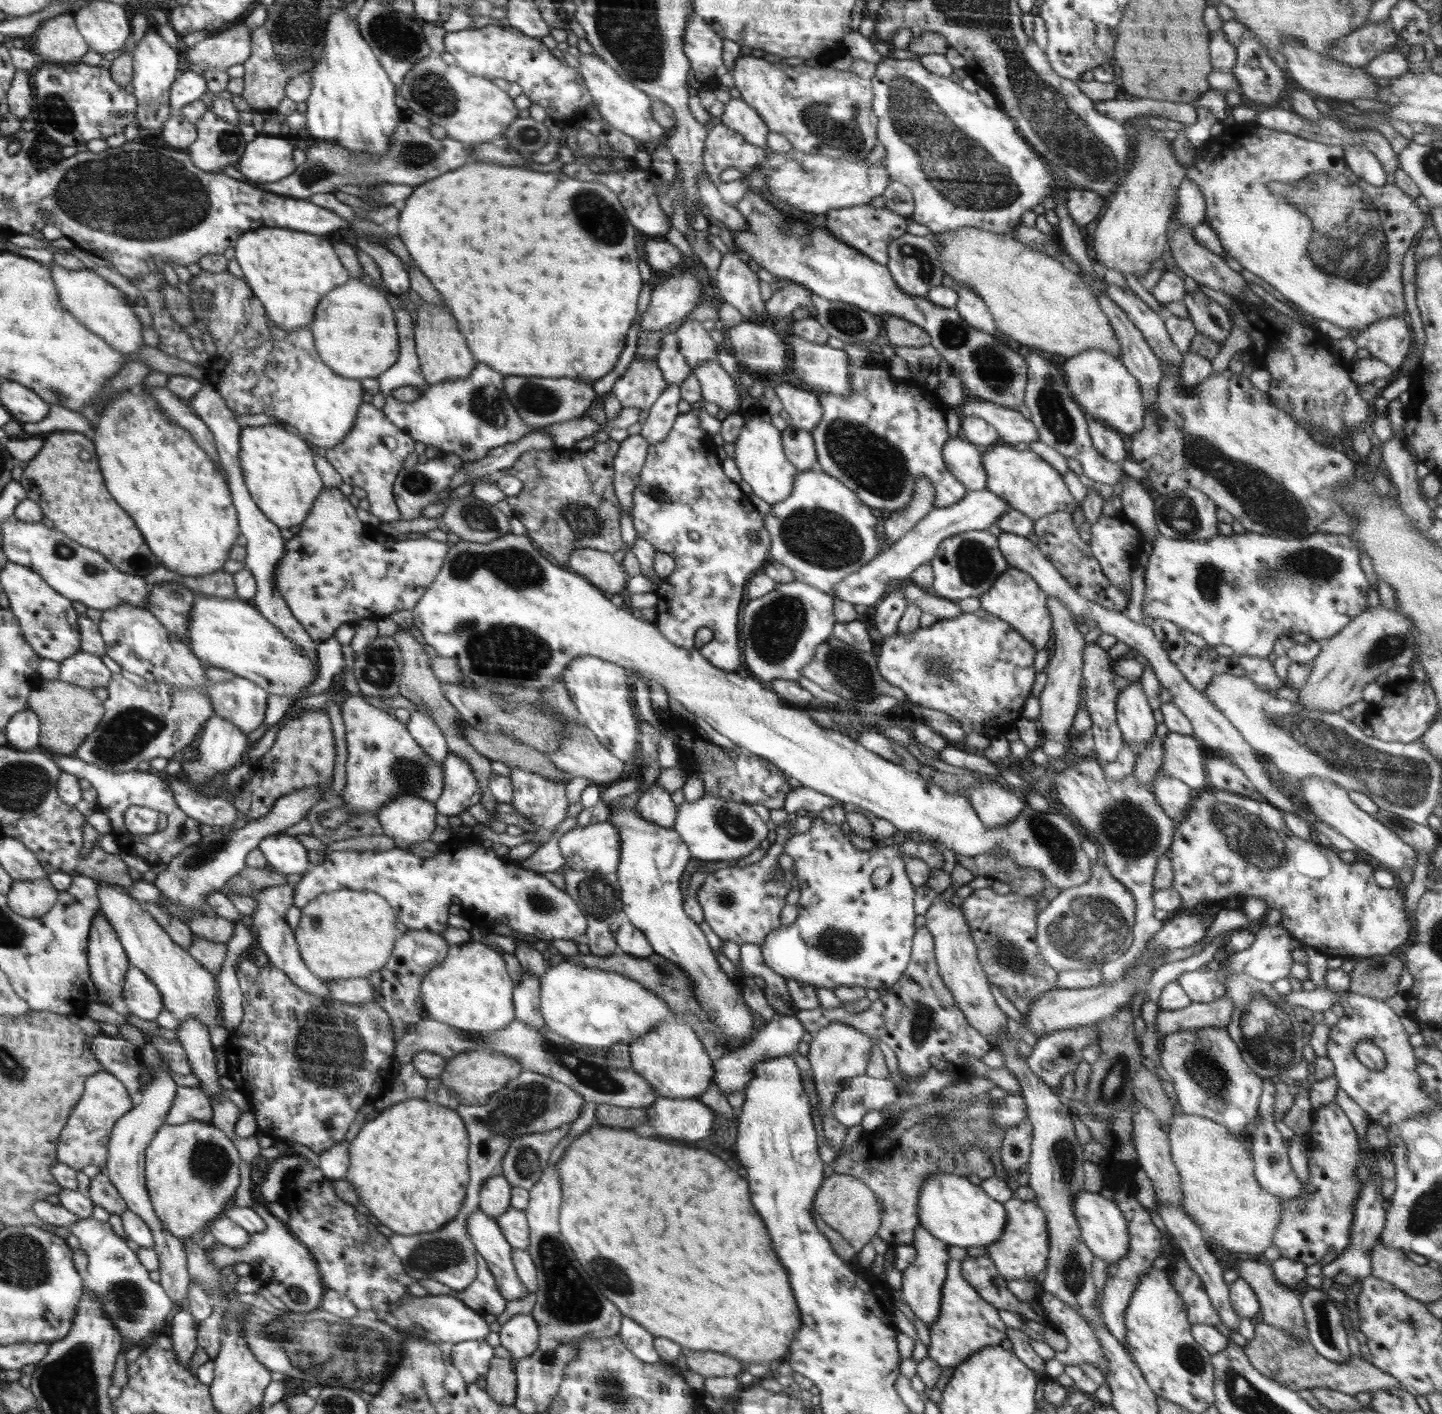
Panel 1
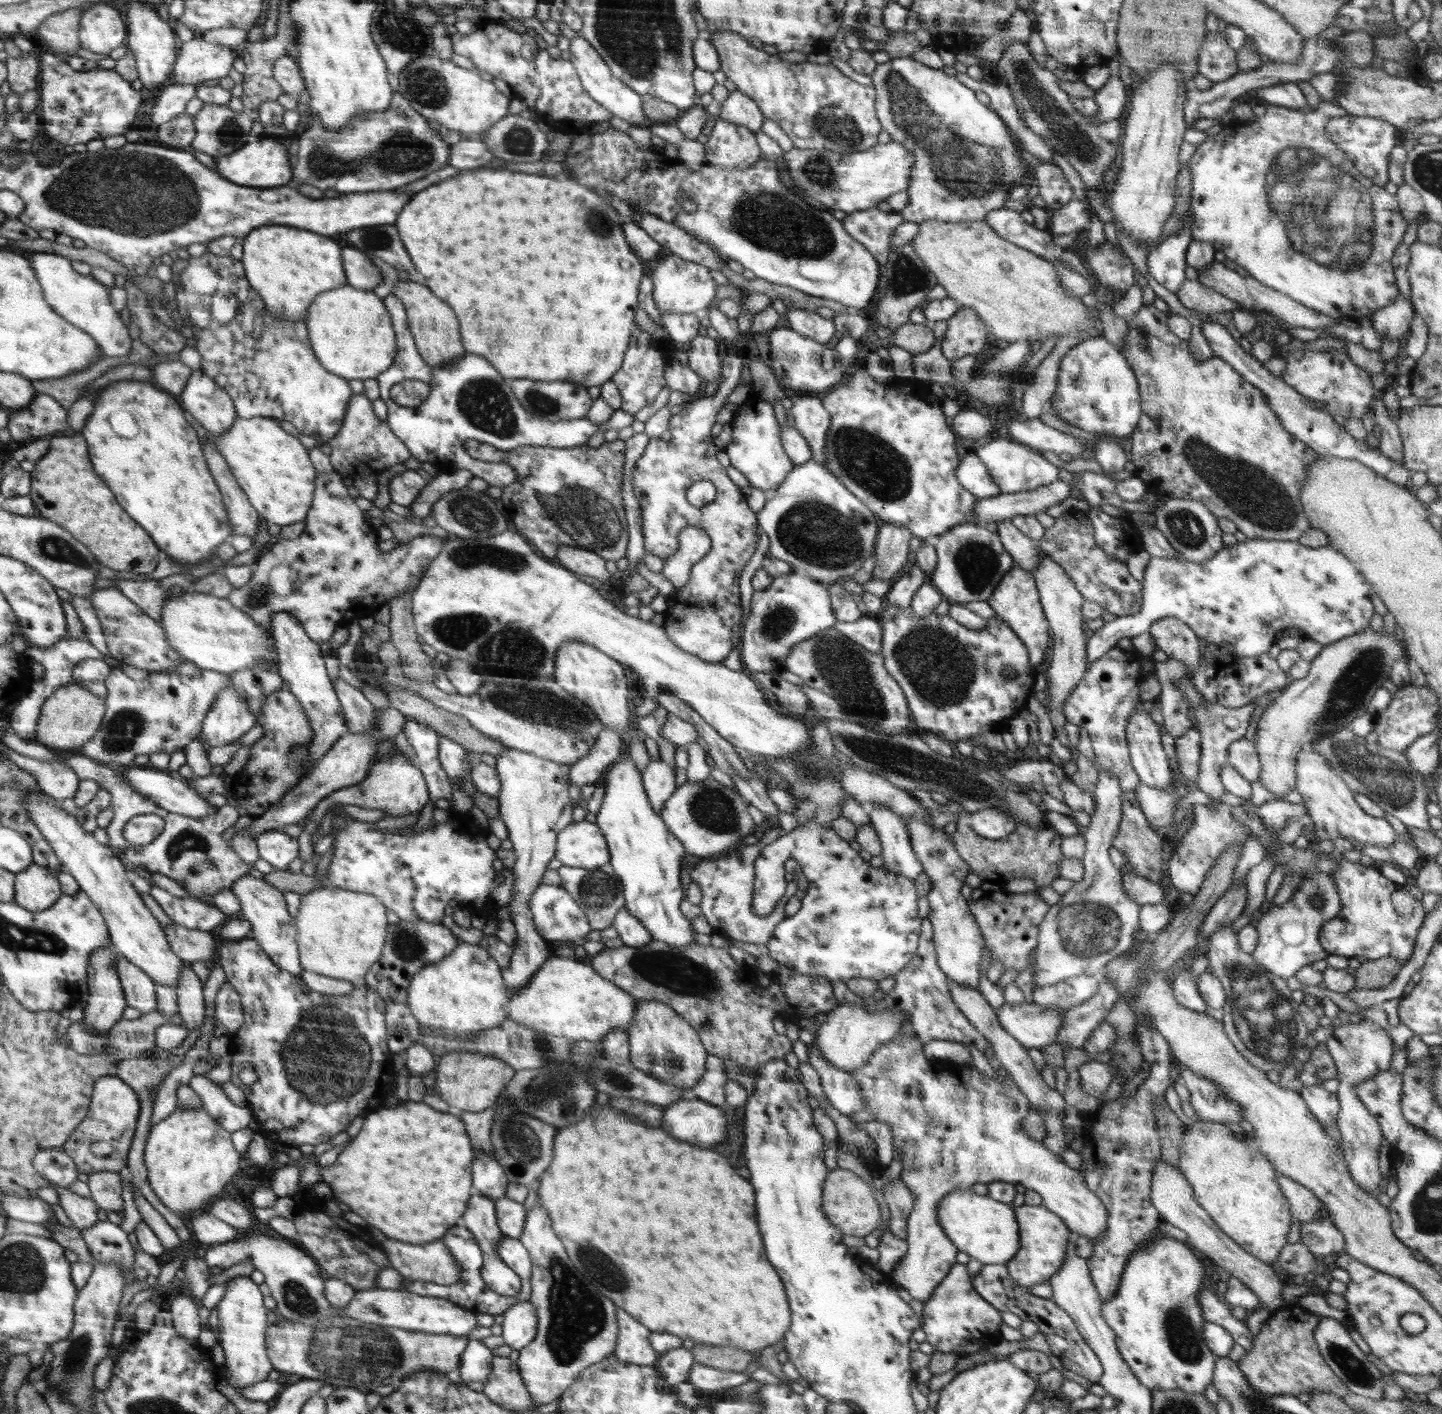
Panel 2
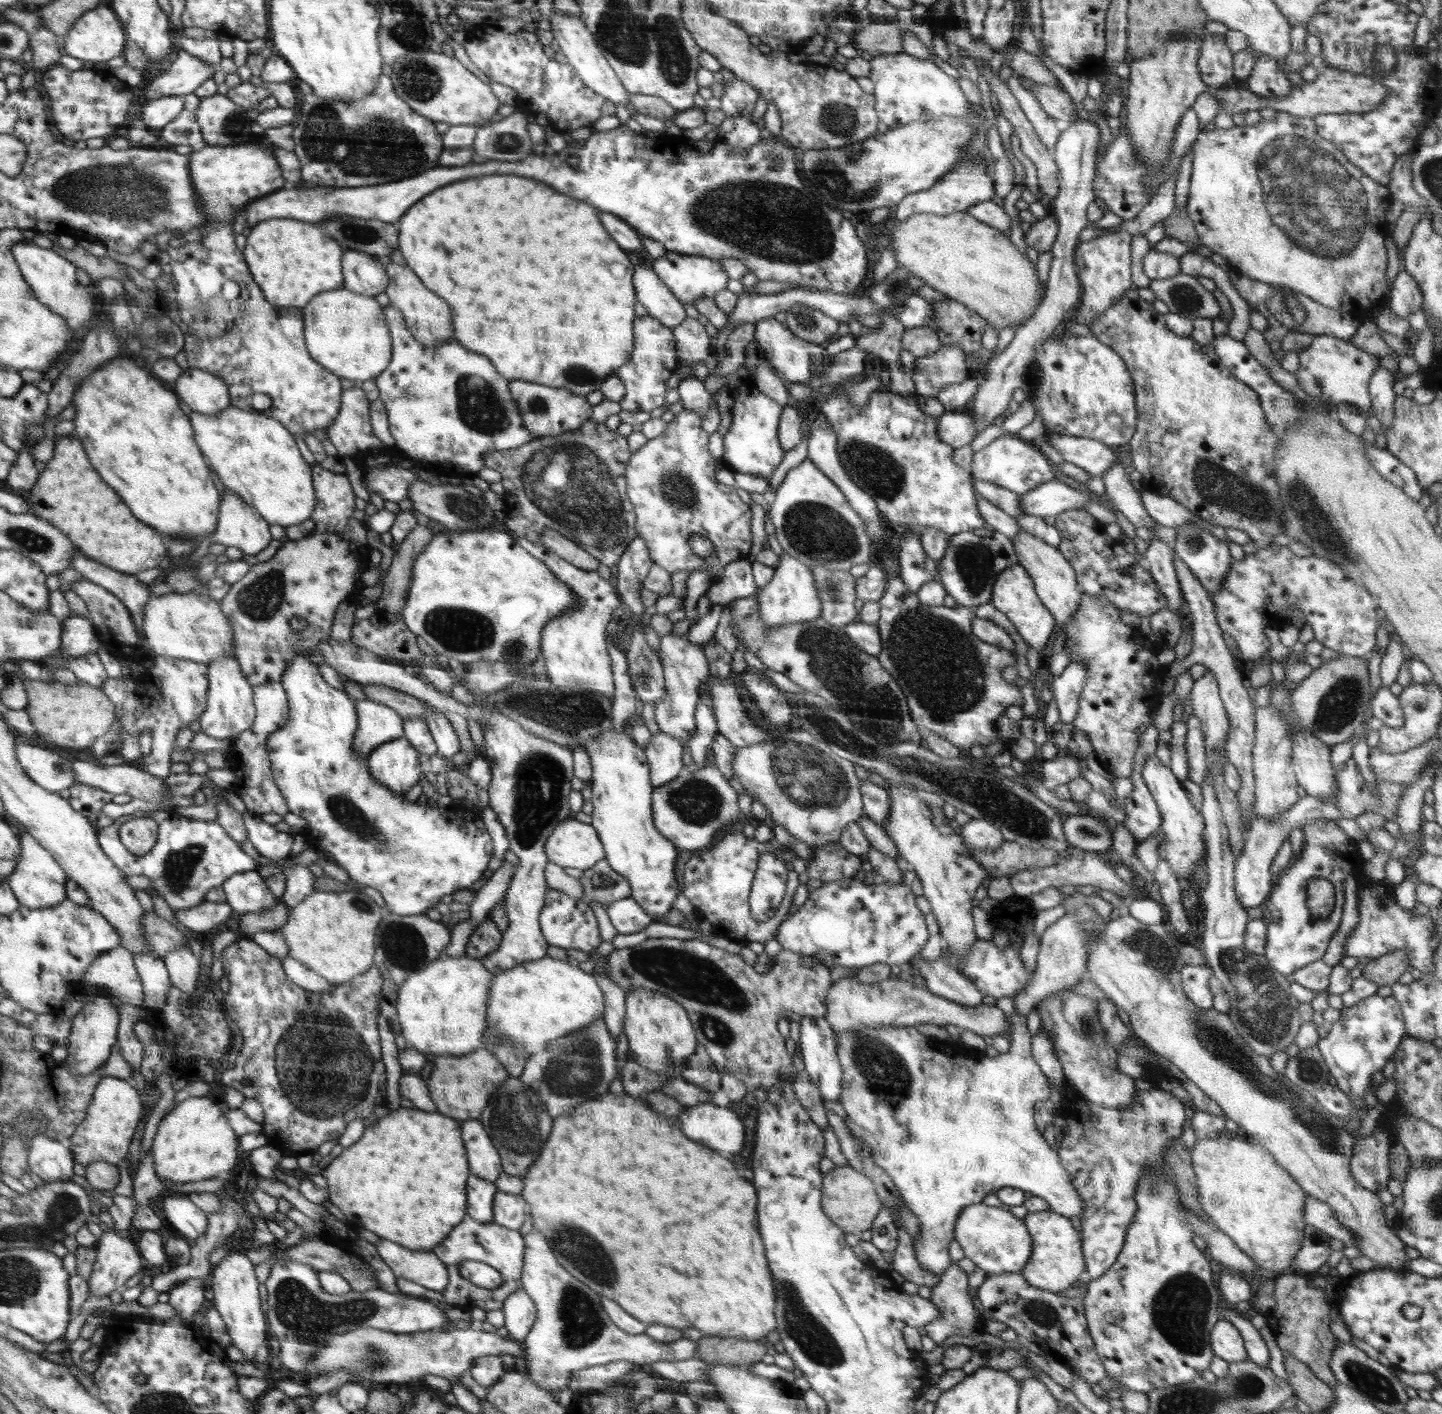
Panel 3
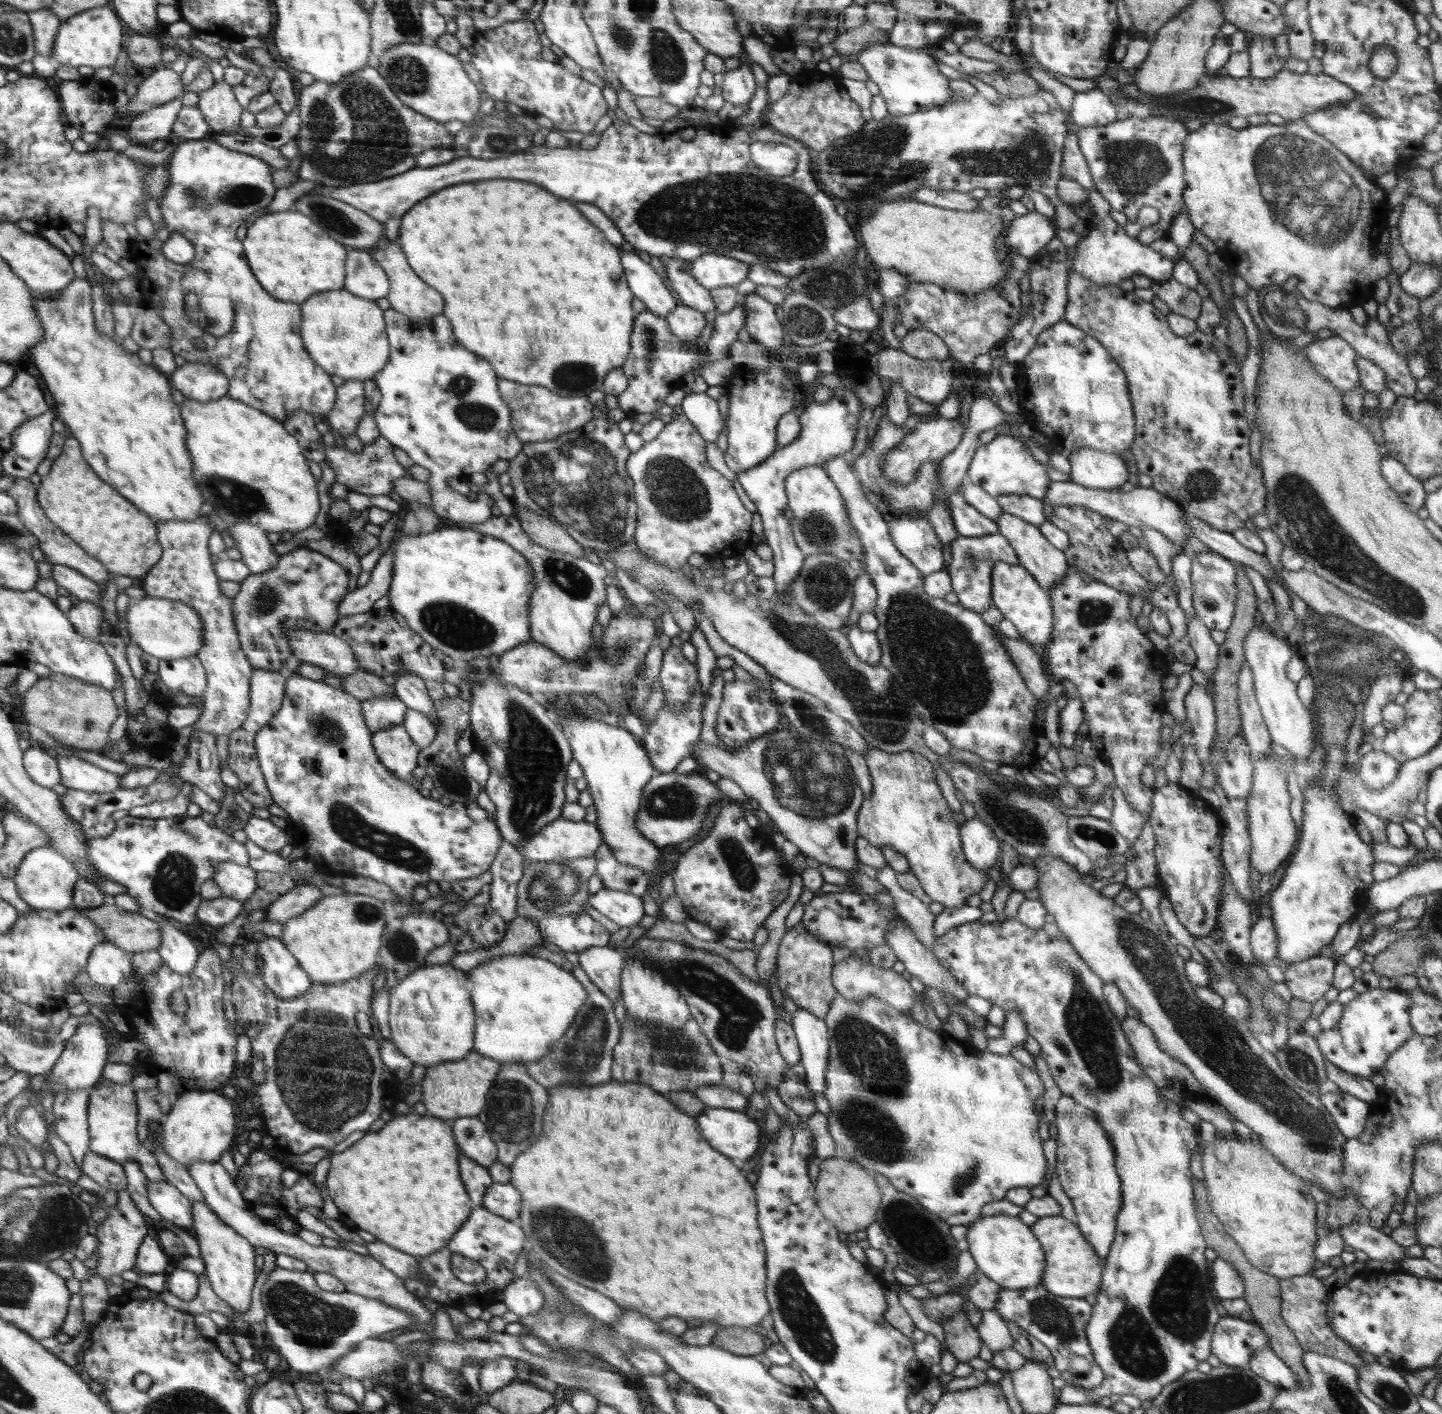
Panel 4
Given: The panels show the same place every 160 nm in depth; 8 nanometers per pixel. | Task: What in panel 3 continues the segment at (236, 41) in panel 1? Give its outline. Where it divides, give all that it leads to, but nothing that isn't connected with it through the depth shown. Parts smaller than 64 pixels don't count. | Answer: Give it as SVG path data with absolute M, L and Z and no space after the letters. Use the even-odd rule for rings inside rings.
M178 50L170 60L168 69L154 78L146 89L146 100L159 99L161 96L184 96L198 90L212 78L215 70L192 53Z

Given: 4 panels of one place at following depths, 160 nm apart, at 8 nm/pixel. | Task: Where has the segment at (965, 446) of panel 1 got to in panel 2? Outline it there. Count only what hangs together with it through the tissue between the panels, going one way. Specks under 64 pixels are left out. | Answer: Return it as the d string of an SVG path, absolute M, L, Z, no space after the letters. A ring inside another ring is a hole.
M968 450L960 459L955 474L960 485L976 498L994 498L1000 494L1000 488L992 481L986 465L974 450Z

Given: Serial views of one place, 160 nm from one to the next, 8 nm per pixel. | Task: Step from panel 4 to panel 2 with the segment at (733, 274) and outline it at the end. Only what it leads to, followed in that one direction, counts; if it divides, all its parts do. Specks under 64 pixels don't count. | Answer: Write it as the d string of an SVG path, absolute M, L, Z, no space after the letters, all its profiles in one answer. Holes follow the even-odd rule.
M666 255L652 274L654 282L653 299L658 312L679 312L697 314L706 310L716 296L716 282L709 273L709 268L701 264L684 260L679 256Z

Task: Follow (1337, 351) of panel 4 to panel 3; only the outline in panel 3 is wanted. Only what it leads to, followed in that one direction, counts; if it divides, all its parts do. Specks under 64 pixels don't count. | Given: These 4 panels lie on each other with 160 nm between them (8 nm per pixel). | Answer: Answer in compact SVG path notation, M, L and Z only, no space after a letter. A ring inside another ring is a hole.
M1315 335L1308 348L1298 353L1300 364L1295 373L1298 386L1317 396L1330 411L1341 402L1352 403L1365 417L1371 415L1371 398L1369 380L1379 367L1379 359L1374 355L1358 349L1352 343L1328 335Z

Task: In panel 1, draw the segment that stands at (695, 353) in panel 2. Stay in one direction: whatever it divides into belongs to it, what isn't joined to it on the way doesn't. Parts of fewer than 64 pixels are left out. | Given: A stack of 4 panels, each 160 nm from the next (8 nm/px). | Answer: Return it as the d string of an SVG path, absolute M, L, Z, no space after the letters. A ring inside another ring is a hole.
M717 358L705 360L692 370L701 386L702 400L714 402L729 414L738 410L738 396L734 388L734 380L726 370L720 368Z

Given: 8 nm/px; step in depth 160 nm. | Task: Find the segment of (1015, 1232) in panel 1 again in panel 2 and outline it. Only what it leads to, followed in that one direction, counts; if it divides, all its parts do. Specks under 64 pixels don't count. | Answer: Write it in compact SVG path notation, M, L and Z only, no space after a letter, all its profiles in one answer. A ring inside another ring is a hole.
M1026 1203L1013 1207L1019 1226L1020 1248L1006 1264L1008 1274L1016 1284L1031 1287L1054 1276L1062 1266L1071 1230L1055 1212L1043 1205L1030 1206Z

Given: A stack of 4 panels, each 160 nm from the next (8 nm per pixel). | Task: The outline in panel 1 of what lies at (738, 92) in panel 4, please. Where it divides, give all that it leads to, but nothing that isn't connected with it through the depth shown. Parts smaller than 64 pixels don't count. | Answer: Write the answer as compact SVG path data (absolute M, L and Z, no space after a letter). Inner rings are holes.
M730 99L725 104L724 114L717 120L734 132L742 135L746 142L758 147L763 151L767 146L769 128L762 120L759 112L752 108L747 101L740 99Z

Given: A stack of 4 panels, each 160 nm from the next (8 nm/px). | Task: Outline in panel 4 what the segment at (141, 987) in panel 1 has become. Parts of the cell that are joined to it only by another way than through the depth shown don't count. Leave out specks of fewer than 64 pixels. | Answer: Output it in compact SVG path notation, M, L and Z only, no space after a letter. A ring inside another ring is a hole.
M108 940L97 944L88 957L85 972L94 983L111 988L128 980L134 971L131 965L131 956Z

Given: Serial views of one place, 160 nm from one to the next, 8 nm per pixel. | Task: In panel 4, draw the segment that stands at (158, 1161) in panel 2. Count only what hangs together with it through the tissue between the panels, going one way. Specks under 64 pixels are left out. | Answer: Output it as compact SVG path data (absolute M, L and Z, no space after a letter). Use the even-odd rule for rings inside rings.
M191 1091L173 1101L171 1107L161 1123L163 1151L185 1167L193 1162L218 1162L234 1138L236 1120L232 1100L216 1091Z

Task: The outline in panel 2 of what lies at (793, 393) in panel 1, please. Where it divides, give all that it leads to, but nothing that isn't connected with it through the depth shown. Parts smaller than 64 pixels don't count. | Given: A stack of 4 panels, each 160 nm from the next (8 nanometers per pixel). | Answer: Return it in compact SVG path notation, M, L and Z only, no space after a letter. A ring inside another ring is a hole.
M816 397L792 398L792 408L787 412L792 426L808 442L812 451L811 459L825 464L826 431L830 428L830 413L823 407L823 402Z

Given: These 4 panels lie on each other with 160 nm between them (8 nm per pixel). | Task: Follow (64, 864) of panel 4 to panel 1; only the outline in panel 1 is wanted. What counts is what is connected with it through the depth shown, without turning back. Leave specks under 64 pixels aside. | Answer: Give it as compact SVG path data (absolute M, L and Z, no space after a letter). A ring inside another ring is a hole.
M44 878L42 880L14 881L10 892L5 896L7 897L7 904L20 916L37 918L46 915L55 906L59 893L59 889L48 878Z

